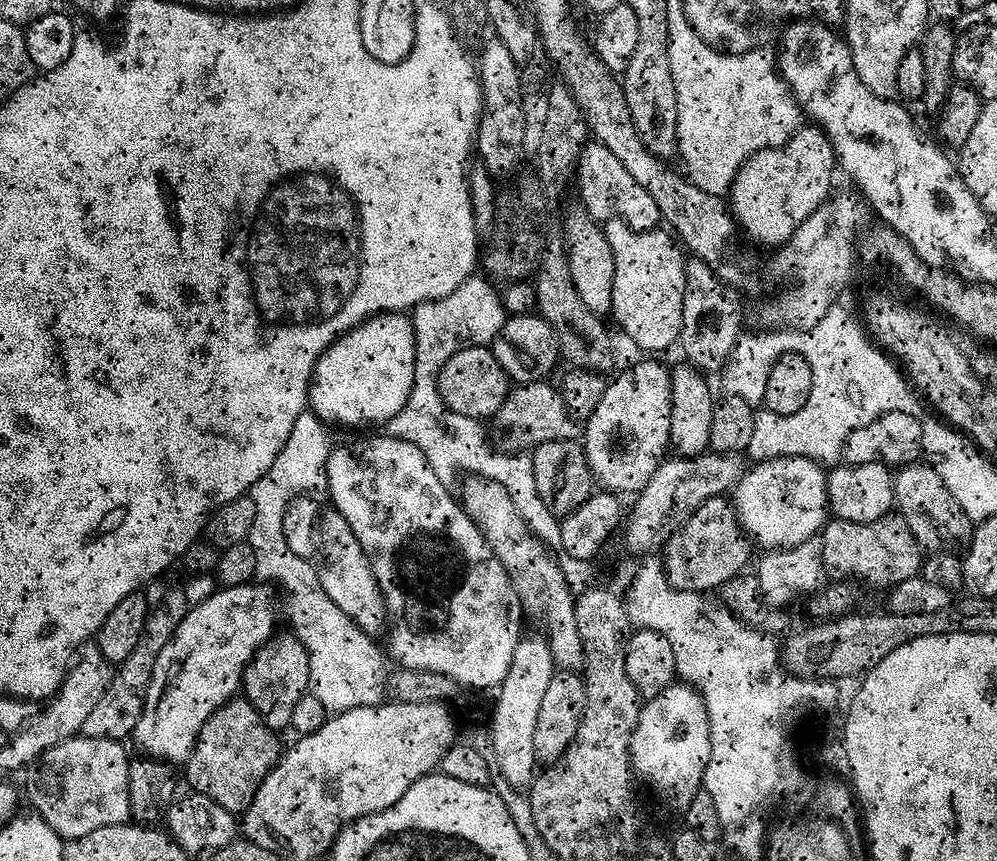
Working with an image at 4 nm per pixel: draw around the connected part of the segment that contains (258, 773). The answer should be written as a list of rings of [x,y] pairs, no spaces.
[[[229,702],[210,714],[186,761],[187,783],[233,814],[240,814],[251,805],[260,781],[282,755],[280,740],[276,737],[279,735],[258,718],[257,709],[251,703],[243,703]]]

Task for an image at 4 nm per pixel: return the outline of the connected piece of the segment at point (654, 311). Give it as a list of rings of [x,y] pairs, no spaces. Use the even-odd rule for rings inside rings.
[[[617,219],[607,221],[602,231],[616,259],[611,315],[620,323],[619,331],[629,335],[648,354],[660,354],[656,352],[671,344],[673,347],[679,341],[682,326],[685,253],[667,231],[635,232],[624,220]]]

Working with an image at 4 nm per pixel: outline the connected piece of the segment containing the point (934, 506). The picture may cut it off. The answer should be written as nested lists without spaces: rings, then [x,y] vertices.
[[[917,462],[901,467],[895,473],[894,504],[921,549],[937,548],[937,553],[944,554],[949,550],[967,549],[971,544],[974,521],[964,512],[954,494],[950,494],[946,482],[942,482],[942,478],[932,469],[931,464]]]

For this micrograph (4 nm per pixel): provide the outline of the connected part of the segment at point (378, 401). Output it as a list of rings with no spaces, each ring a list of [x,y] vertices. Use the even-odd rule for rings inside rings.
[[[399,311],[377,314],[337,338],[320,354],[310,388],[310,408],[321,420],[341,420],[344,424],[368,424],[371,420],[395,421],[401,415],[416,381],[416,329],[411,319]]]

